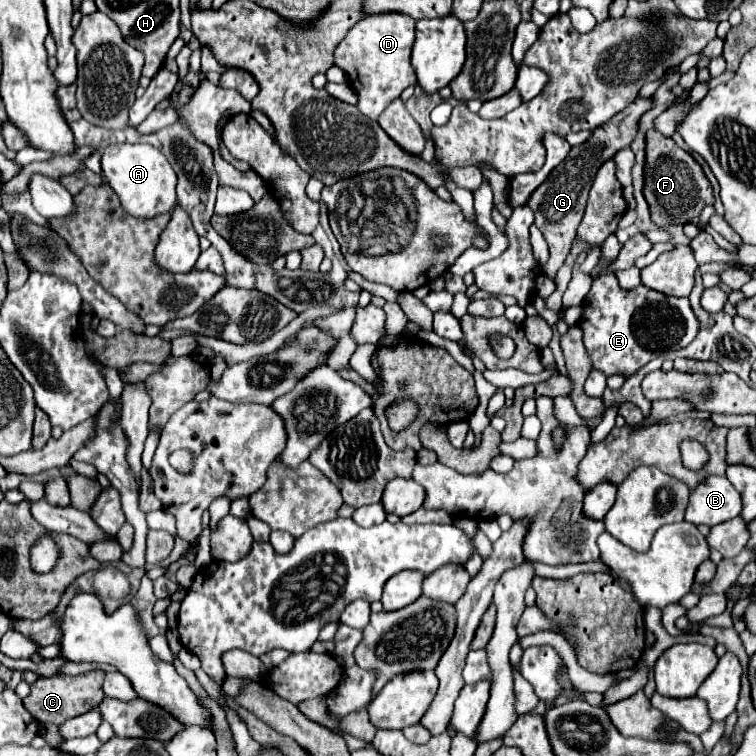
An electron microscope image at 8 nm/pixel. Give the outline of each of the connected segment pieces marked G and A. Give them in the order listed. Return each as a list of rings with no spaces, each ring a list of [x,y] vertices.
[[[637,97],[627,109],[623,109],[621,113],[617,113],[613,119],[609,119],[607,123],[603,123],[601,127],[593,129],[593,135],[587,139],[587,143],[581,143],[581,147],[571,147],[567,159],[563,159],[563,163],[559,163],[559,167],[555,167],[551,171],[551,175],[535,189],[535,195],[531,195],[531,199],[527,201],[527,205],[533,209],[535,213],[535,225],[539,227],[539,231],[545,235],[551,255],[547,265],[543,267],[543,273],[547,277],[555,277],[559,267],[563,265],[563,261],[569,255],[575,231],[579,227],[579,219],[583,217],[583,207],[587,205],[587,195],[591,189],[591,183],[595,179],[595,171],[611,157],[615,157],[617,151],[621,151],[623,147],[629,147],[631,141],[637,135],[639,129],[639,119],[645,111],[649,111],[653,107],[653,97]]]
[[[109,145],[101,153],[101,167],[107,183],[117,193],[123,209],[133,217],[155,217],[159,213],[169,213],[177,205],[175,185],[177,175],[173,167],[167,163],[165,155],[151,145]]]

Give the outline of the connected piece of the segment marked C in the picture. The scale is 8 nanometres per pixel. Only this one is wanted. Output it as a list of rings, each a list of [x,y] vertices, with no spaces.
[[[89,671],[77,677],[39,677],[31,685],[31,693],[23,699],[23,705],[39,723],[63,725],[67,719],[83,715],[103,701],[105,697],[101,691],[103,679],[105,679],[103,671]]]

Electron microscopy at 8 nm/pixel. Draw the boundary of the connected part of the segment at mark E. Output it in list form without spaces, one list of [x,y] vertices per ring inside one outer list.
[[[603,273],[593,279],[583,307],[577,325],[583,331],[583,343],[593,359],[593,369],[603,371],[605,375],[619,373],[629,379],[651,359],[687,347],[699,333],[699,319],[695,317],[689,299],[669,297],[643,285],[635,291],[623,291],[613,273]]]

